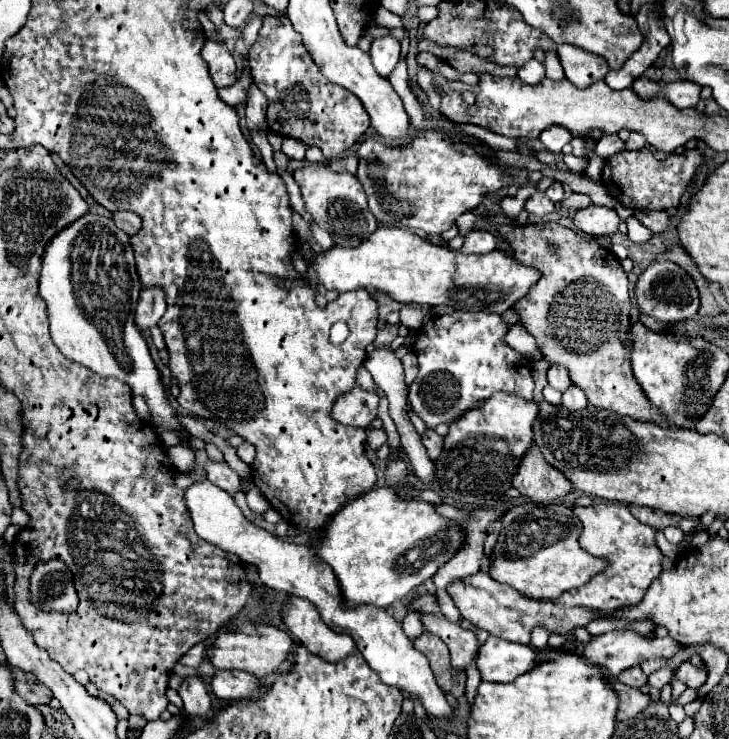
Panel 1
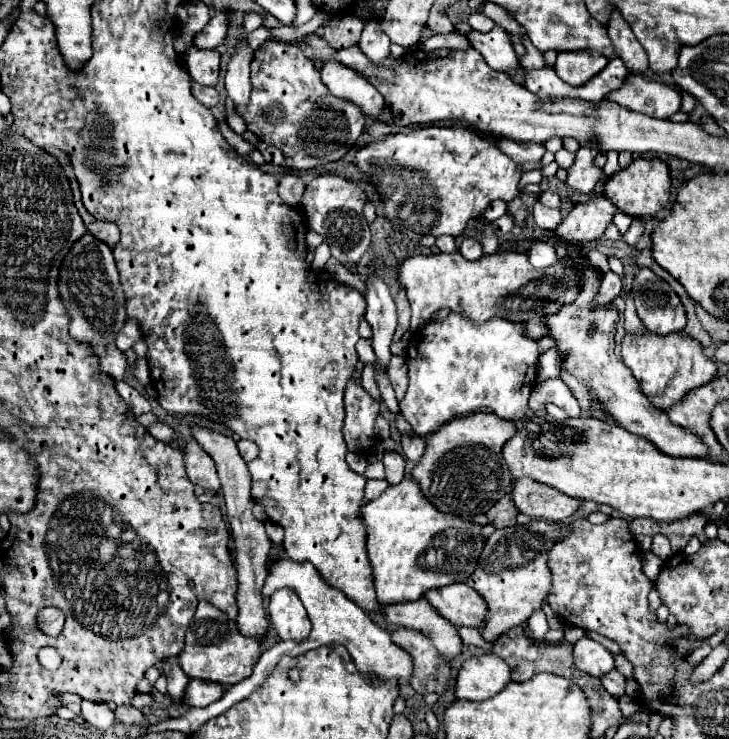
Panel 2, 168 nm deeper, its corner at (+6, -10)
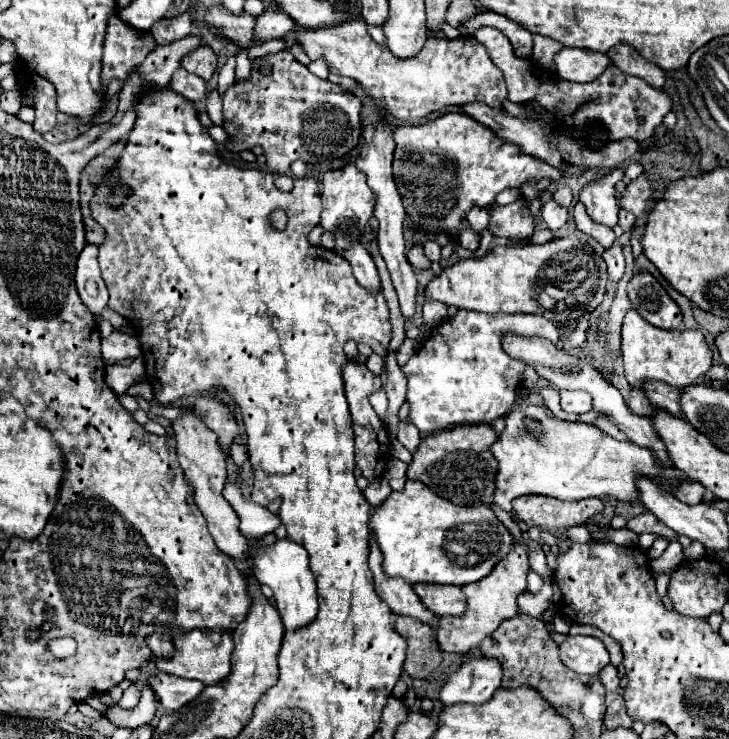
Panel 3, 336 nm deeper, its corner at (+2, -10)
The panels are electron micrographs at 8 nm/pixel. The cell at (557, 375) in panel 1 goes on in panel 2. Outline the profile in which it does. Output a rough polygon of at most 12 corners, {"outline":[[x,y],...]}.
{"outline":[[549,348],[539,358],[537,380],[559,376],[563,354]]}

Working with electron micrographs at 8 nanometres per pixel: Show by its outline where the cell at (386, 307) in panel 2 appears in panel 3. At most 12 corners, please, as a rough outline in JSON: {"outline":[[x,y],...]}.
{"outline":[[363,244],[343,258],[369,294],[381,292],[377,266]]}

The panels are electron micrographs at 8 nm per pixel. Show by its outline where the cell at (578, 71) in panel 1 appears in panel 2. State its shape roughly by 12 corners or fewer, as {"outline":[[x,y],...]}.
{"outline":[[559,52],[557,76],[581,86],[607,64],[601,52]]}

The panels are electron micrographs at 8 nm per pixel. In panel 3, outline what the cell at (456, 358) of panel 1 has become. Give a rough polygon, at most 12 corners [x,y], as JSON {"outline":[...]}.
{"outline":[[459,310],[403,366],[421,434],[513,410],[527,364],[507,332],[539,314]]}

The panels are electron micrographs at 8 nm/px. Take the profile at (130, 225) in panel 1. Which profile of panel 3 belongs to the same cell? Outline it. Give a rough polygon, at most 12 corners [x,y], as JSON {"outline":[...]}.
{"outline":[[85,218],[87,242],[103,244],[105,230]]}

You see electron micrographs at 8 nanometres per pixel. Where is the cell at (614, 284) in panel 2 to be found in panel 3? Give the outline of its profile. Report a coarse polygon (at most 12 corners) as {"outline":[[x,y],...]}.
{"outline":[[621,330],[629,408],[649,416],[645,382],[685,388],[711,368],[699,330]]}

